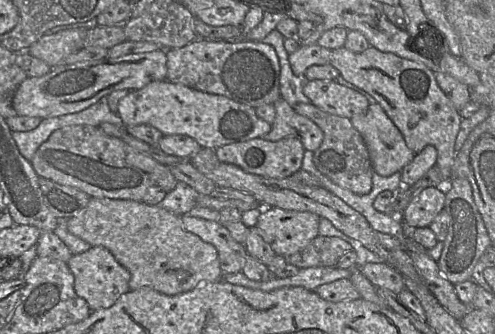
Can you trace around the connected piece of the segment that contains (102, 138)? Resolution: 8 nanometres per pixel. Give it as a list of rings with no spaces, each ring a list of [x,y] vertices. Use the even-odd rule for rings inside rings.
[[[72,125],[54,131],[35,152],[31,165],[41,178],[71,186],[91,198],[142,201],[147,189],[169,167],[137,151],[122,139],[106,135],[99,127]]]

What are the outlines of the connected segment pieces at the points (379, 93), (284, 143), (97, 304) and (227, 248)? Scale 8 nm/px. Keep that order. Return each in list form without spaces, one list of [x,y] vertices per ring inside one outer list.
[[[371,46],[360,53],[345,47],[334,49],[329,64],[339,72],[339,76],[375,99],[414,154],[420,153],[427,145],[433,145],[437,151],[436,166],[444,179],[450,181],[456,155],[454,143],[462,118],[437,84],[435,73],[430,68]]]
[[[263,137],[231,143],[215,149],[217,158],[234,164],[244,171],[269,178],[287,178],[302,168],[305,148],[297,137],[285,137],[278,141],[269,141]]]
[[[91,246],[83,253],[74,254],[67,265],[74,276],[75,293],[87,302],[91,311],[110,307],[130,290],[130,272],[105,247]]]
[[[183,214],[181,219],[186,230],[215,246],[223,274],[242,271],[249,254],[245,246],[237,242],[224,225],[189,214]]]

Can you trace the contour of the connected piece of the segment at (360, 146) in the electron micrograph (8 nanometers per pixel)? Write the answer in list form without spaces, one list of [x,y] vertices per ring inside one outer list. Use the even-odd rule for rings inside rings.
[[[297,103],[293,109],[311,119],[323,131],[323,141],[313,156],[316,168],[340,187],[358,195],[368,194],[372,188],[372,164],[365,142],[350,119],[327,113],[311,103]]]

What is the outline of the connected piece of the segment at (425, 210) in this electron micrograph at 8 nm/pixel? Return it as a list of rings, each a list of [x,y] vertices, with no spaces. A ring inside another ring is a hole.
[[[427,187],[413,197],[401,214],[408,228],[429,227],[444,209],[445,187]]]

